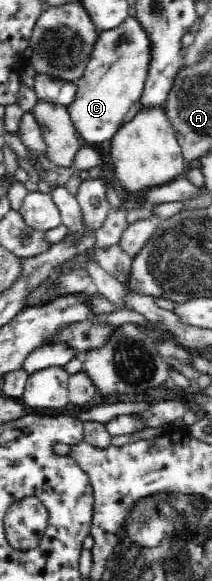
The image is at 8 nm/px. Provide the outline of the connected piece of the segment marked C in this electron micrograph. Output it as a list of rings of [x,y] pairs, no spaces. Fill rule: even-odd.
[[[136,16],[126,17],[126,20],[116,28],[101,31],[92,49],[90,60],[85,66],[84,76],[74,82],[77,96],[68,107],[73,125],[77,127],[78,134],[86,144],[97,145],[113,138],[128,110],[134,106],[134,102],[140,98],[145,88],[150,61],[152,61],[152,35]]]

